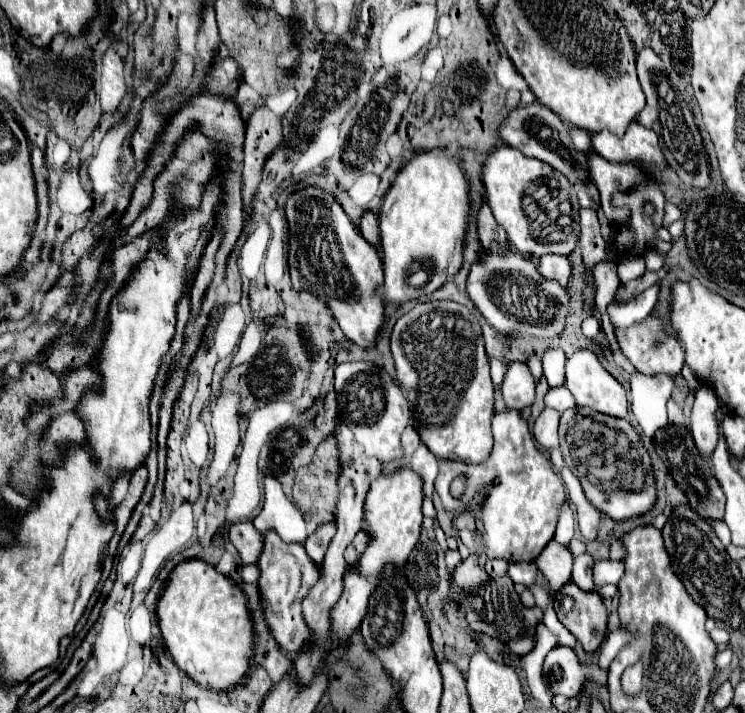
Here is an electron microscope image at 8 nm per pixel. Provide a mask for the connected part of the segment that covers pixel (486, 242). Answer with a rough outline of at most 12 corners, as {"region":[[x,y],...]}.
{"region":[[484,203],[478,213],[478,235],[486,251],[492,243],[508,251],[506,231]]}

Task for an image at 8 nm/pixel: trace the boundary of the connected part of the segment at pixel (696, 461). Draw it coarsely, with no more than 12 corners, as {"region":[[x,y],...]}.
{"region":[[684,427],[660,429],[656,453],[704,519],[724,519],[724,491]]}

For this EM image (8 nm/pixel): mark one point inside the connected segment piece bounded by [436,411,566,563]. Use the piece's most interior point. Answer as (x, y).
(523, 509)

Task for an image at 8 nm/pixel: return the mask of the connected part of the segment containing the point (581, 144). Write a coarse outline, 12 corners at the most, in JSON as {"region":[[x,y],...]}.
{"region":[[568,127],[578,151],[590,153],[590,135],[582,129]]}

